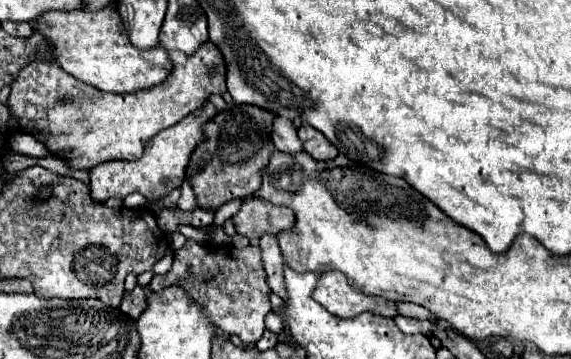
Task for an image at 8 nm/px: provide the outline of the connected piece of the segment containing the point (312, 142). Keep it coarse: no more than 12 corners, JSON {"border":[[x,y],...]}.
{"border":[[311,125],[297,131],[303,149],[317,161],[329,161],[339,151]]}

